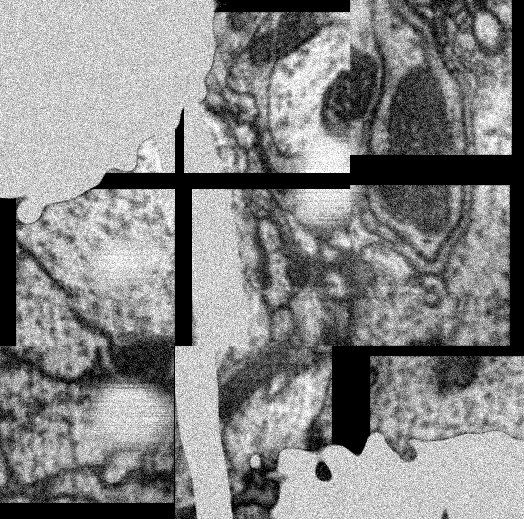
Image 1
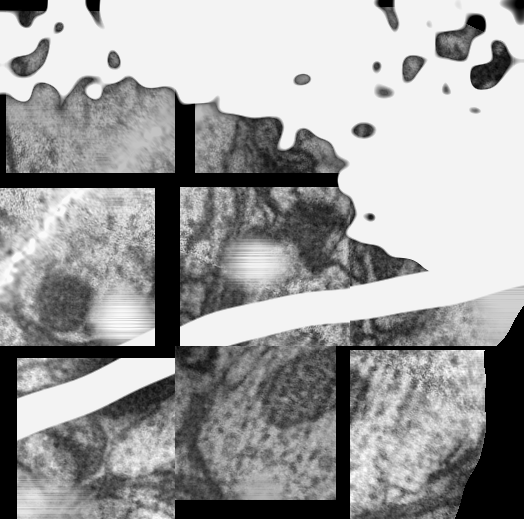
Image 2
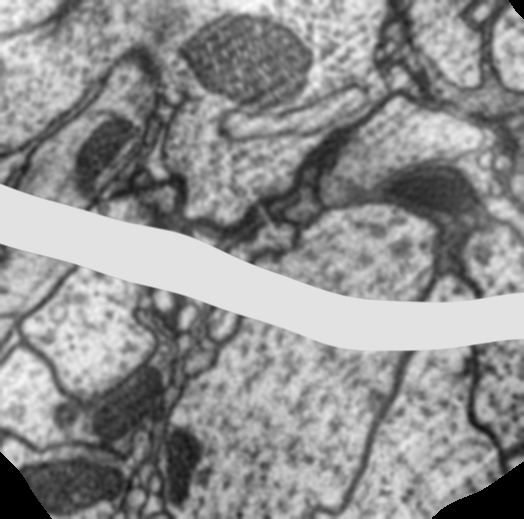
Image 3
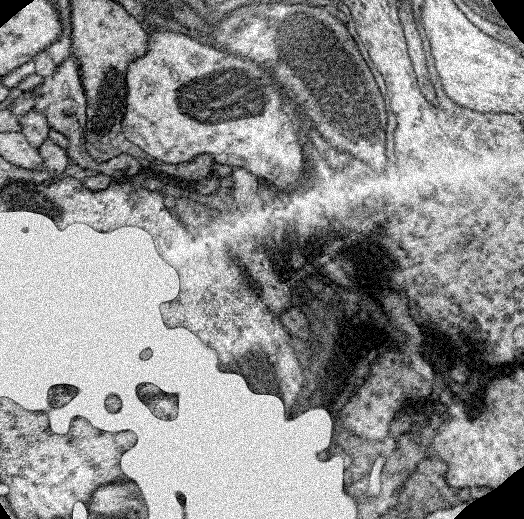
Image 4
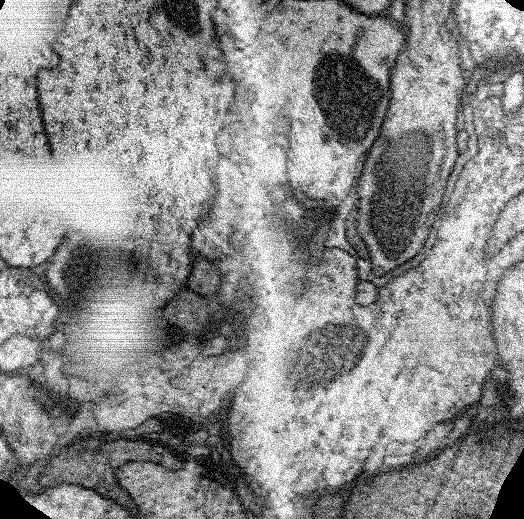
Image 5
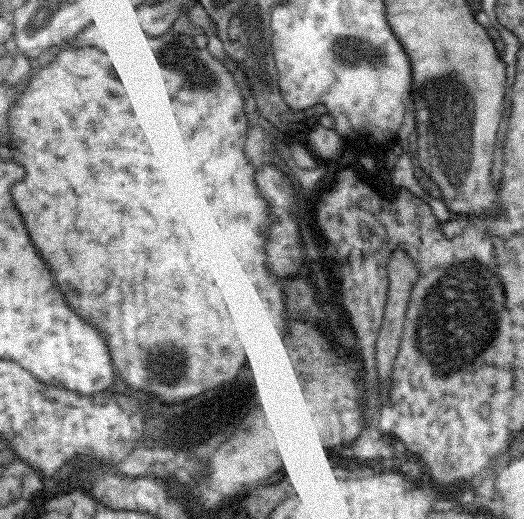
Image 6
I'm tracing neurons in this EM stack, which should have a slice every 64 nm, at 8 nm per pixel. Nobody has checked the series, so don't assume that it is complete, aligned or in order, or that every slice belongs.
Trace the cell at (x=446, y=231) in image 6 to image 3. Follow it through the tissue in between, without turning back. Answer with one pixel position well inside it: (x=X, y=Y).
(x=173, y=96)

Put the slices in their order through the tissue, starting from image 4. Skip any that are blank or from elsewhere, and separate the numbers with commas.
4, 1, 5, 2, 6, 3

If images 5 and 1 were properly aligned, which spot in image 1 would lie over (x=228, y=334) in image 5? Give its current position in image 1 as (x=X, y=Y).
(x=294, y=353)

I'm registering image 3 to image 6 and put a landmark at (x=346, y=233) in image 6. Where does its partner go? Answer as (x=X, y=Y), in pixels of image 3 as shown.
(x=236, y=191)

